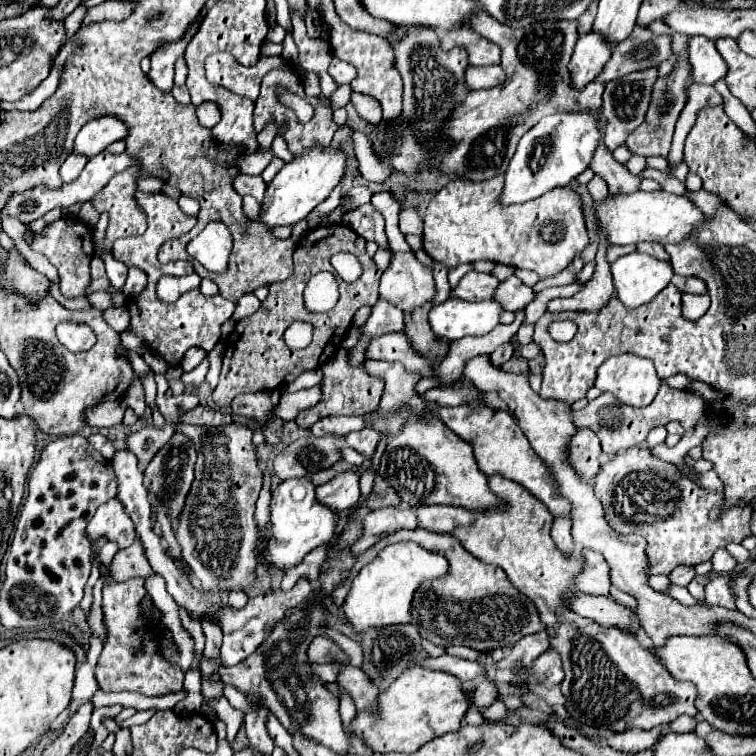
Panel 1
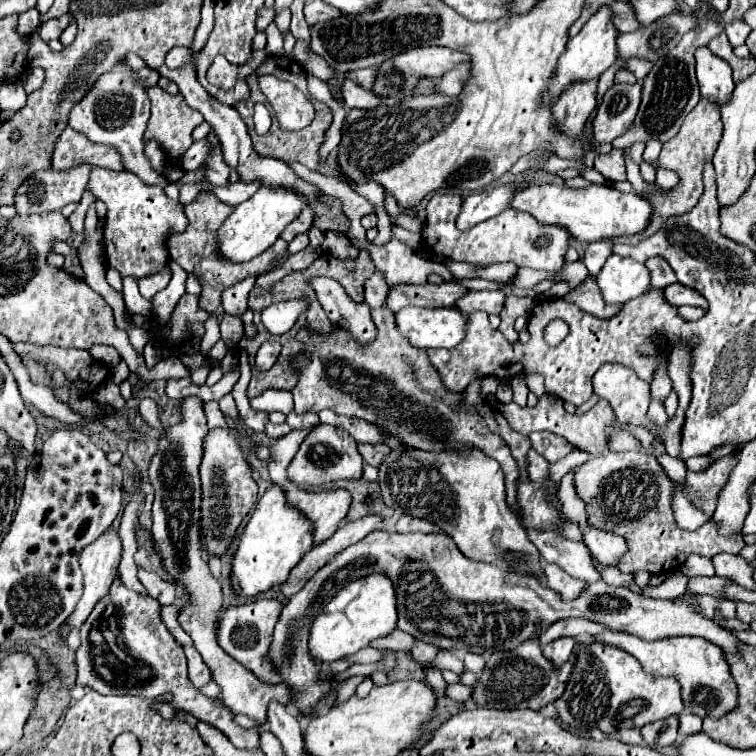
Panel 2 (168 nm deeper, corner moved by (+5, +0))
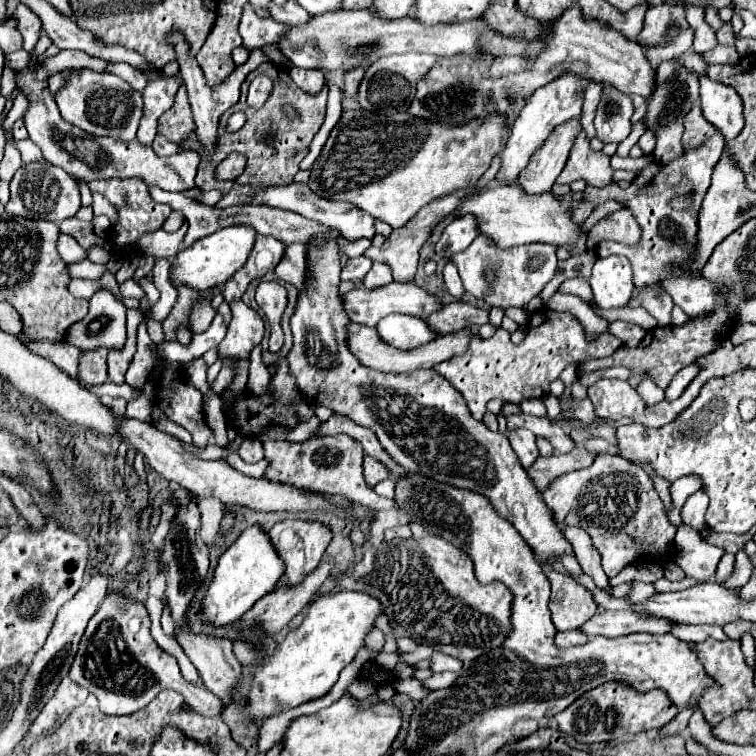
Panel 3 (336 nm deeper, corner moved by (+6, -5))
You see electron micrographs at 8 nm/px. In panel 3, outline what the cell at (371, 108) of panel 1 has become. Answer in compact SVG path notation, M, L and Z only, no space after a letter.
M359 67L355 71L347 71L345 73L345 97L347 99L353 99L361 79L363 79L363 69L359 69Z

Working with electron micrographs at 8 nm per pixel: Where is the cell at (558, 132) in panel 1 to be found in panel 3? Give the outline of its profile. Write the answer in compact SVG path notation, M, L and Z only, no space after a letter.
M471 215L453 219L441 233L441 239L435 245L435 253L443 259L451 259L453 253L459 253L471 245L477 237L477 223Z

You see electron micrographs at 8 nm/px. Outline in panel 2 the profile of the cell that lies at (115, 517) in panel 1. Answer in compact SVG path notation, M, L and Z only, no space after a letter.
M108 528L104 534L100 534L100 538L96 538L96 542L90 542L88 546L84 546L84 550L80 552L80 568L84 572L84 596L80 598L76 610L70 614L68 618L68 626L62 630L62 634L66 636L72 628L80 626L92 612L94 604L108 592L112 580L118 576L118 564L120 564L120 556L122 556L122 540L118 530Z

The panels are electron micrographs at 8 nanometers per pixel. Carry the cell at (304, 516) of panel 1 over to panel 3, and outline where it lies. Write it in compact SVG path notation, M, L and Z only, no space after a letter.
M249 527L221 557L215 567L213 579L201 601L201 621L213 627L225 627L235 623L243 613L247 613L257 599L271 593L275 583L283 575L283 559L271 547L269 537L259 527Z

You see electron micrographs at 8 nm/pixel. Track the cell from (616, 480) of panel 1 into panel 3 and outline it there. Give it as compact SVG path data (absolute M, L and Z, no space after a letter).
M601 453L595 457L591 469L587 467L587 469L579 469L579 471L561 475L543 491L543 501L553 511L553 519L561 533L565 533L565 527L569 527L569 525L581 527L589 533L593 547L601 555L601 563L603 563L607 577L615 577L627 563L635 563L637 557L655 559L657 555L661 555L661 551L673 547L675 529L669 525L669 521L665 517L663 501L659 499L651 477L635 463L619 459L619 455Z

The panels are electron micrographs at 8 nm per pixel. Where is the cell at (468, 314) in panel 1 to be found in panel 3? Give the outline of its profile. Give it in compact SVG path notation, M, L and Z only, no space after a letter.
M387 315L375 329L385 343L397 349L415 349L437 337L423 319L411 315Z

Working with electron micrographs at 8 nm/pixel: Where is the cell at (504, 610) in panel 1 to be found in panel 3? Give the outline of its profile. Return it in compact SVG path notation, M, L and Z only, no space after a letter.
M437 535L423 539L393 539L377 547L365 545L365 557L353 567L351 575L339 575L335 591L363 591L379 599L395 635L409 637L419 645L429 645L459 661L471 661L503 643L511 629L511 591L495 581L483 585L473 575L473 561L467 551L447 543Z

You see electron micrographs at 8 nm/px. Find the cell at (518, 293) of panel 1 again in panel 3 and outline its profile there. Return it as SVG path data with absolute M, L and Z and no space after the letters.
M451 303L441 307L439 311L431 313L427 317L427 323L439 331L439 335L447 335L453 331L459 331L467 325L483 325L489 319L489 311L469 305L469 303Z

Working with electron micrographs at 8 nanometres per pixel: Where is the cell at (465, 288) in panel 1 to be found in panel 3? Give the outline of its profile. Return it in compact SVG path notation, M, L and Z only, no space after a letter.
M395 281L389 285L383 285L379 289L367 289L367 287L363 287L363 283L357 283L347 295L341 295L341 301L343 301L345 315L349 317L349 321L363 323L369 327L375 327L379 319L383 319L385 315L391 315L391 313L405 313L405 315L415 315L415 317L425 319L429 313L433 313L441 307L433 295L419 289L417 285L395 283Z

